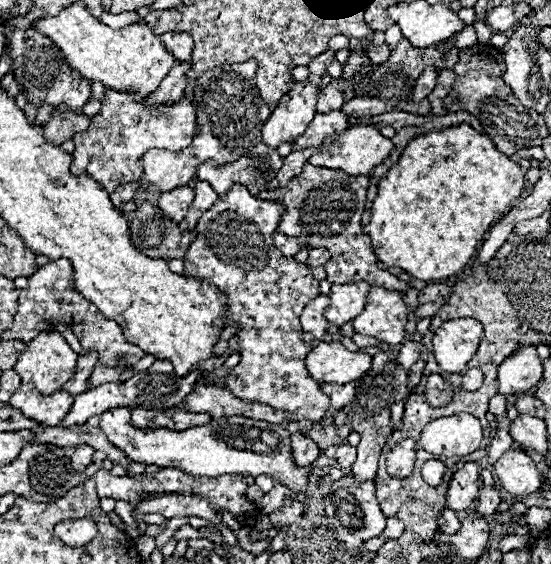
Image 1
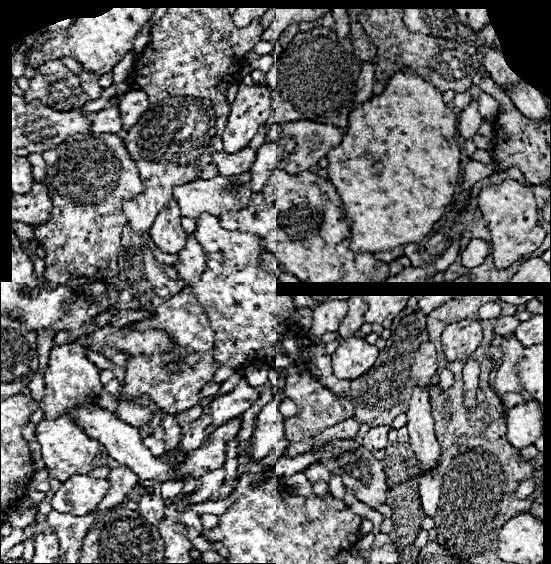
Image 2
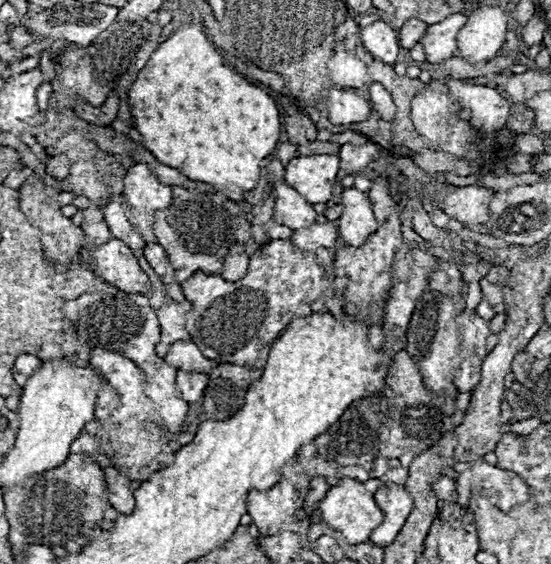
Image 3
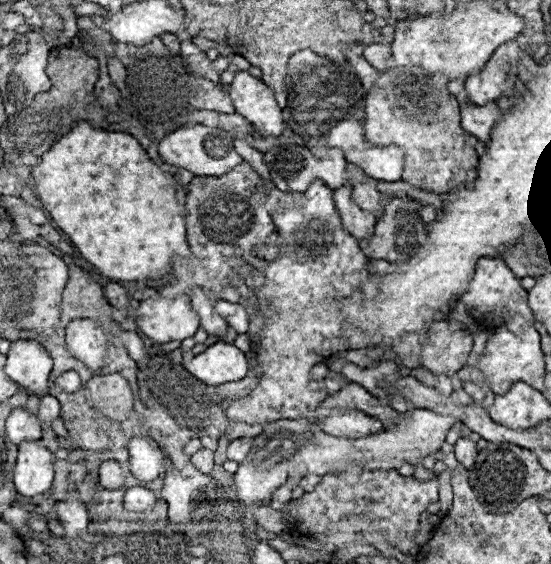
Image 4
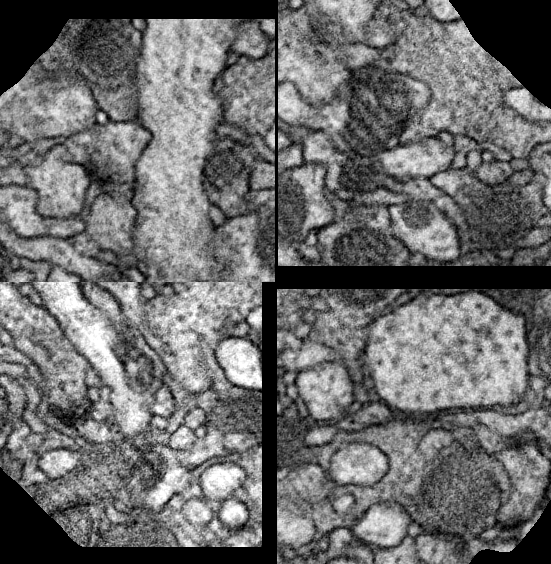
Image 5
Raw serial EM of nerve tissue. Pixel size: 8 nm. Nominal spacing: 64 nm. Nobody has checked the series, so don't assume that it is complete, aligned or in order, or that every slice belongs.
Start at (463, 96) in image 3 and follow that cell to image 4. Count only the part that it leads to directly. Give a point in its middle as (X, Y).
(85, 491)

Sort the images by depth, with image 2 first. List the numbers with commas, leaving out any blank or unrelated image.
2, 4, 5, 1, 3

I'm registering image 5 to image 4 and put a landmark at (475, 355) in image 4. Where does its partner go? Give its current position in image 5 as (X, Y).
(84, 205)

